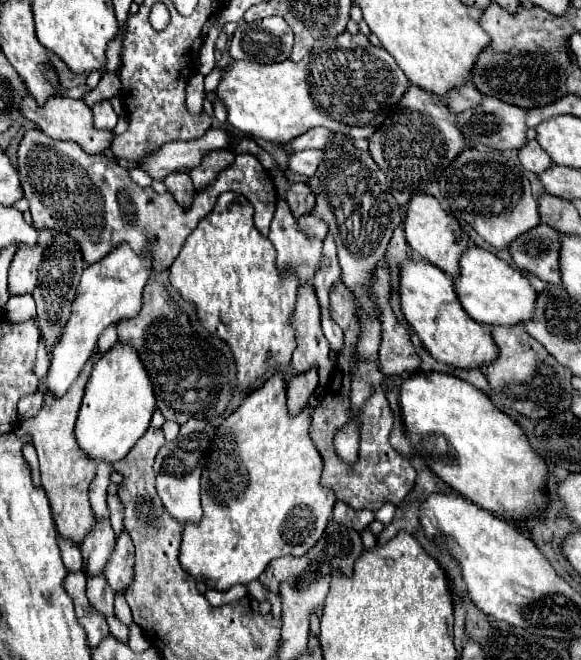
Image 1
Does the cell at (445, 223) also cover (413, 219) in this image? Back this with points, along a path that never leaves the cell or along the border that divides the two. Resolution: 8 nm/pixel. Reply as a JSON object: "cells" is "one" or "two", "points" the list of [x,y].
{"cells":"one","points":[[429,213]]}

